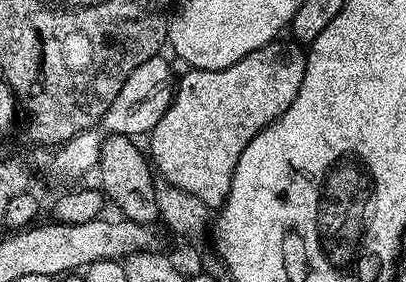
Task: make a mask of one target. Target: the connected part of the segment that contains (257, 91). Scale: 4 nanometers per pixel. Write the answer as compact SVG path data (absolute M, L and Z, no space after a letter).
M294 41L283 42L266 43L228 68L216 71L191 69L186 72L188 75L178 76L175 95L171 98L169 109L165 109L165 117L161 117L161 121L157 121L149 133L150 162L158 174L159 171L163 174L166 182L183 189L185 193L193 193L197 201L205 201L209 208L222 207L233 185L237 161L241 153L245 153L245 145L249 145L249 141L253 141L261 129L269 126L274 119L279 119L281 113L293 105L293 97L297 97L297 89L301 89L301 81L305 81L307 56L304 48Z

